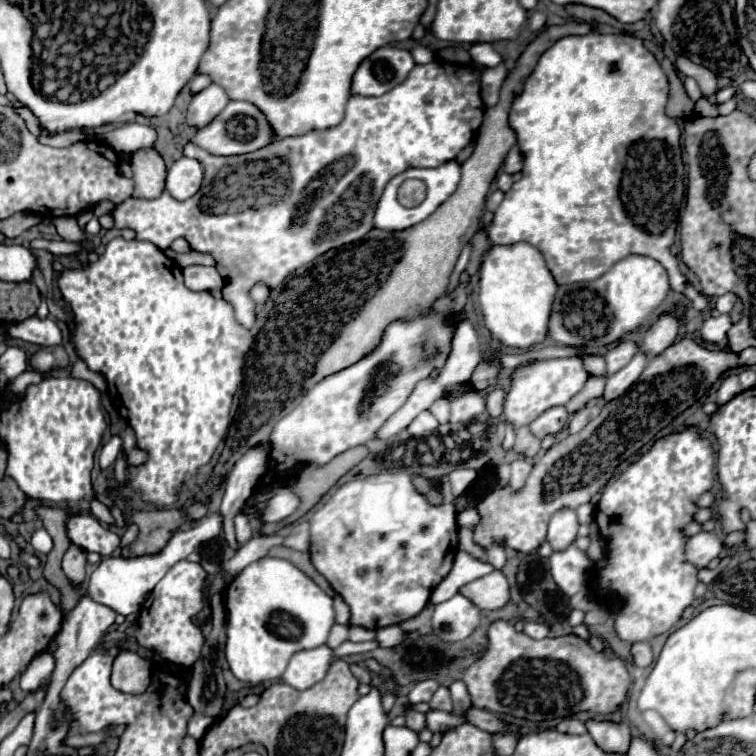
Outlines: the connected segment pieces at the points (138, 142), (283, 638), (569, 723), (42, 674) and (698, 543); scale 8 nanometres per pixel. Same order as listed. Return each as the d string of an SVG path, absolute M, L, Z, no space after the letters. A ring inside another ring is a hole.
M128 123L128 125L104 129L104 131L98 131L96 137L108 139L112 143L112 147L116 147L118 151L124 151L124 153L132 153L142 147L154 147L154 143L158 139L156 129L152 129L150 125L140 125L140 123Z
M262 557L242 569L224 589L224 607L228 611L228 631L226 631L226 661L236 679L258 685L266 681L276 681L286 671L290 657L304 649L316 649L326 643L330 627L334 625L332 597L328 597L308 575L294 567L286 559Z
M564 717L556 729L564 731L564 733L576 733L576 735L586 733L586 725L582 721L578 721L576 717Z
M50 653L38 655L38 657L30 663L30 667L22 673L20 687L22 687L24 691L36 691L36 689L40 687L40 683L52 675L54 667L56 667L56 663L54 663L54 657L52 657Z
M702 531L690 537L686 547L686 559L698 569L708 567L714 557L720 557L724 551L724 537L720 531Z

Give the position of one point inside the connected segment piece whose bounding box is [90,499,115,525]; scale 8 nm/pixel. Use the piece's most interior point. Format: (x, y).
(101, 511)

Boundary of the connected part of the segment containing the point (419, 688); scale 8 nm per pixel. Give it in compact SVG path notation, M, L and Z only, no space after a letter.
M420 681L420 683L416 683L414 689L410 691L408 701L410 701L412 705L422 703L422 701L428 701L428 699L434 695L436 689L438 689L438 683L436 683L436 681Z

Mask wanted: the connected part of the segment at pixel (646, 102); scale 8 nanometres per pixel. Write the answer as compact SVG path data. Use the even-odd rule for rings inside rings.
M588 33L588 35L570 35L564 39L558 39L550 49L546 49L532 75L526 79L524 89L516 99L512 101L508 123L512 131L516 131L516 143L522 149L524 155L524 169L522 179L512 185L512 189L504 195L504 201L494 213L494 221L488 229L488 237L496 245L510 245L518 241L526 241L534 245L546 259L546 265L550 273L554 275L558 285L564 283L576 283L576 281L592 281L600 277L604 271L608 271L610 265L622 261L628 255L646 255L656 259L666 269L678 269L678 259L670 253L670 247L674 243L676 227L678 227L678 213L684 199L684 167L682 167L682 155L680 155L680 123L676 119L670 119L664 113L668 101L668 77L662 71L656 57L642 45L642 39L634 35L604 35L604 33Z

